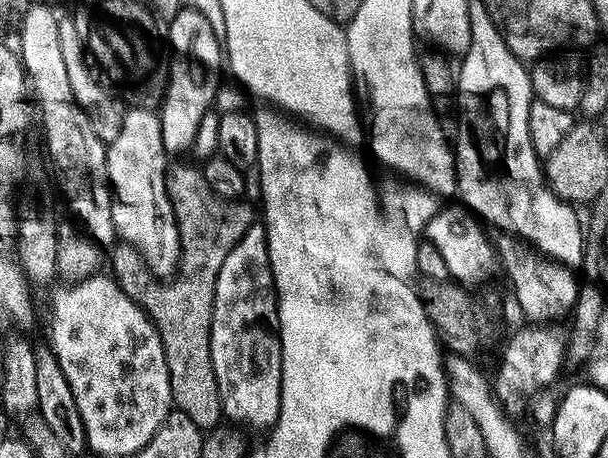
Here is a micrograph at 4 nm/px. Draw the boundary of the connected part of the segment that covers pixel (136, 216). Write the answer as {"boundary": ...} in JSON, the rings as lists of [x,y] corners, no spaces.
{"boundary":[[[131,107],[124,112],[121,131],[117,139],[107,145],[107,174],[111,180],[113,203],[113,223],[120,242],[131,245],[143,256],[152,273],[160,279],[167,279],[179,268],[181,239],[179,228],[173,215],[171,200],[167,194],[167,170],[169,155],[161,139],[161,123],[155,109]]]}

